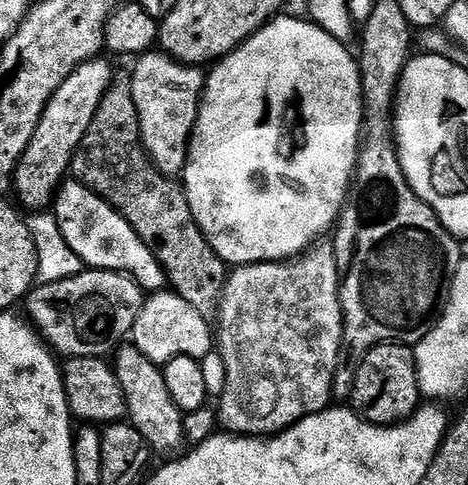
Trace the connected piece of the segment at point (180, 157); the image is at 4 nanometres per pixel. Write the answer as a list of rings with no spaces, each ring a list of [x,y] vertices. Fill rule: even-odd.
[[[162,51],[144,53],[134,65],[135,70],[129,74],[129,80],[143,145],[166,177],[178,178],[187,166],[191,134],[195,131],[199,102],[203,100],[204,70],[194,65],[182,65]]]

